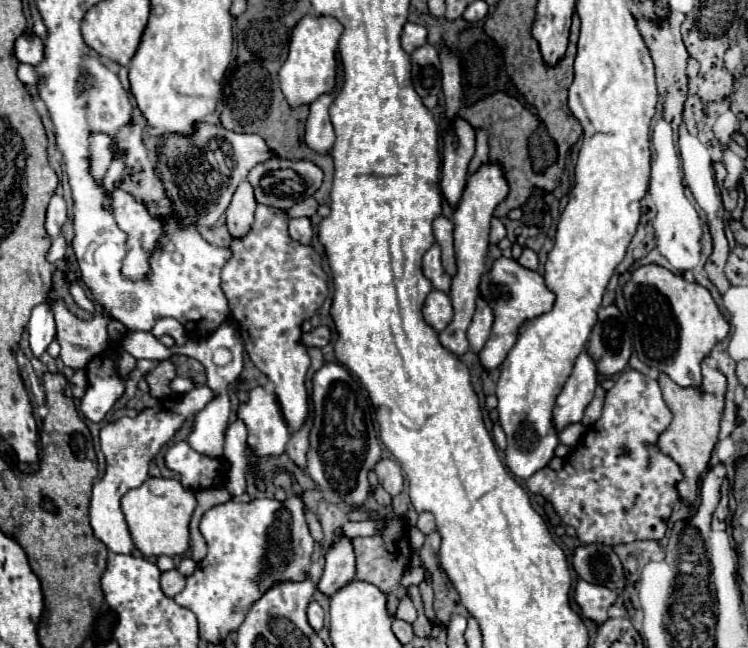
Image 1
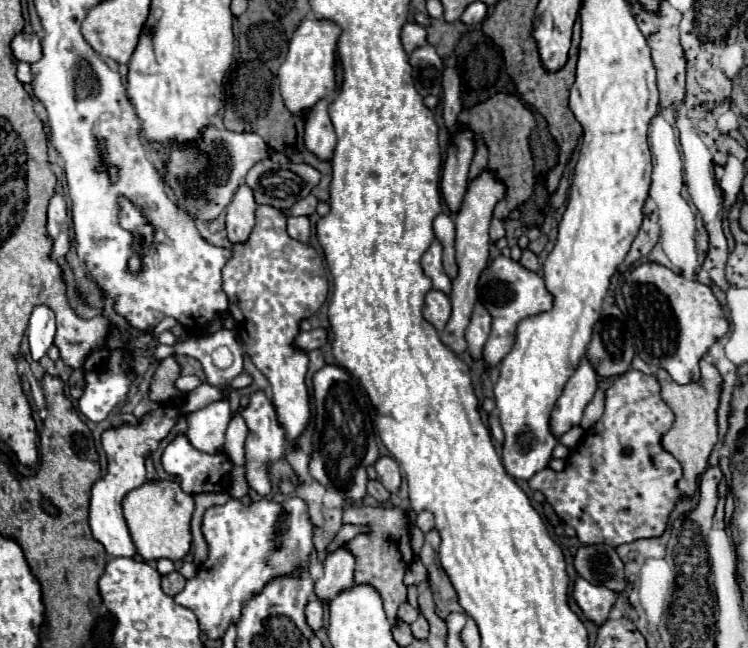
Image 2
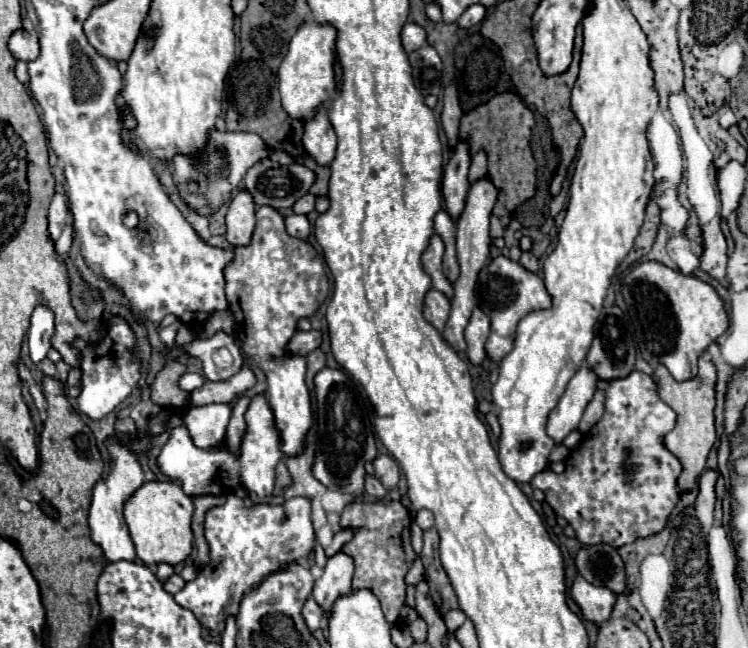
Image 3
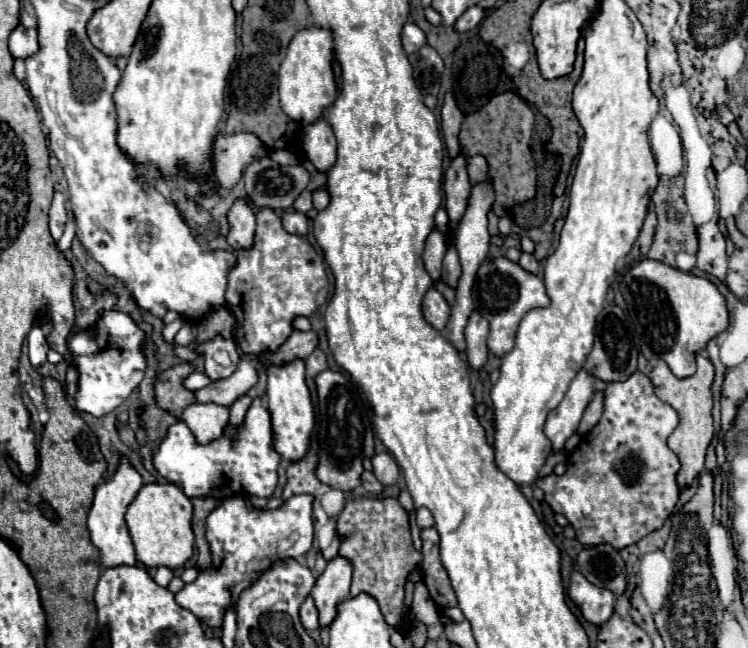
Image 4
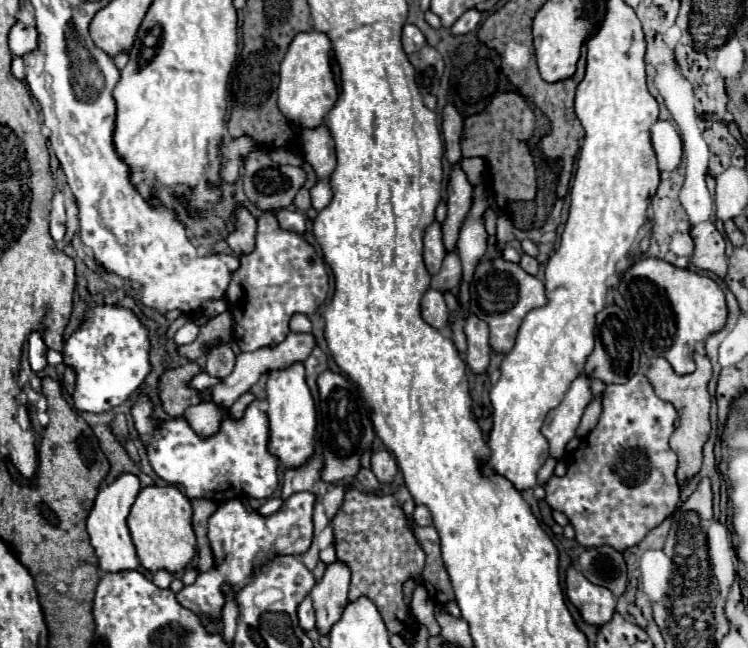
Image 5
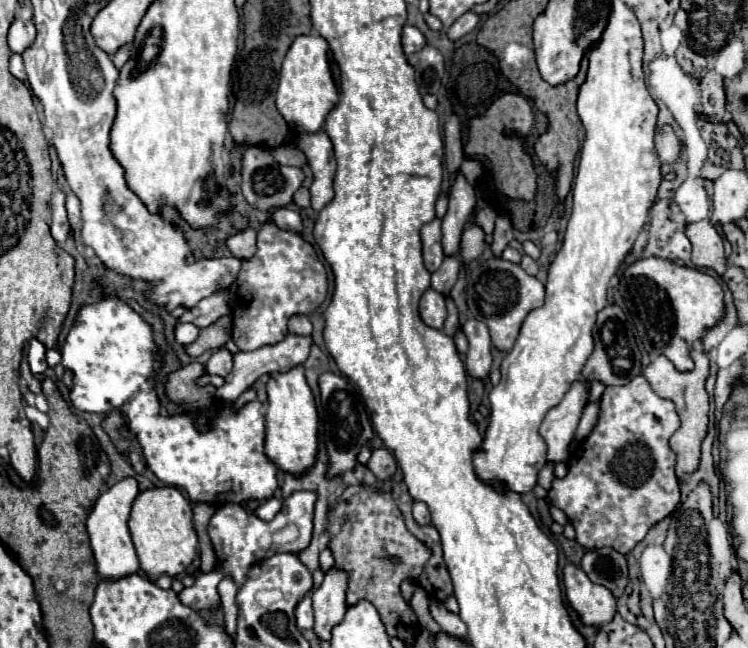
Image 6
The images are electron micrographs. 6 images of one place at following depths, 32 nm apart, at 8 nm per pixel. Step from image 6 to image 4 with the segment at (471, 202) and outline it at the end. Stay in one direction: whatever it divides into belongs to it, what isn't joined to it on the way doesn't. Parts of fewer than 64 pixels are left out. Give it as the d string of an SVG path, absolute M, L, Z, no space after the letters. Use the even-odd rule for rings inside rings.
M460 150L460 156L450 162L446 174L444 174L444 194L446 194L446 210L450 216L450 226L456 228L460 222L470 196L470 182L466 172L466 156Z

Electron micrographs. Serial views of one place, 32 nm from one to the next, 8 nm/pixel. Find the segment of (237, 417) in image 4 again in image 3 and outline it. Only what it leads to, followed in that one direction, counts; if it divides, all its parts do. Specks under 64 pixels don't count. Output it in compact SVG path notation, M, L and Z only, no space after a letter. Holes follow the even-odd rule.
M240 396L238 404L232 408L232 418L230 418L228 432L226 432L226 444L228 444L228 448L232 448L232 452L240 452L240 440L244 438L244 428L246 428L244 412L246 412L248 404L250 404L250 398Z

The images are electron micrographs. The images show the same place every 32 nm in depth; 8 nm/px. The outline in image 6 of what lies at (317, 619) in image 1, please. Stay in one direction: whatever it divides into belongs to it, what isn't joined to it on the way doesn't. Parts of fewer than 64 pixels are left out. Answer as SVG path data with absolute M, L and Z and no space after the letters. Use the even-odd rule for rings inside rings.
M304 596L302 602L296 606L296 622L300 630L310 630L314 624L314 610L310 596Z

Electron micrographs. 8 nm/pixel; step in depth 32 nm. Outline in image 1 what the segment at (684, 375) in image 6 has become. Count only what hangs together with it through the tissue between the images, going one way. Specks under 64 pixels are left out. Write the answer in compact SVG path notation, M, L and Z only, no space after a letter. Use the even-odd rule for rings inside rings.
M704 362L702 376L704 376L704 382L702 382L704 396L700 396L692 388L680 388L666 374L660 374L660 378L658 378L664 402L668 404L668 408L674 414L670 426L658 436L658 448L660 448L660 452L670 456L680 466L684 478L678 482L678 492L688 506L692 506L694 500L698 498L700 476L702 476L702 472L708 470L710 454L718 442L718 430L720 430L722 414L724 414L724 396L726 396L726 376L720 370L710 368Z

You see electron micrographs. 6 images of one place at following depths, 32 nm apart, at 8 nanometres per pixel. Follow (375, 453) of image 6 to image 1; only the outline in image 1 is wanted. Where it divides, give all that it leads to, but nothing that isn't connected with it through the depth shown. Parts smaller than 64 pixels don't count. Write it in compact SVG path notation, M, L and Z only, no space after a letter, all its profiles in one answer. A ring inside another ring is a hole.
M382 458L376 468L374 468L376 476L378 476L378 482L380 486L392 494L392 496L398 496L402 490L404 490L404 472L400 468L400 464L396 460L390 460L390 458Z

